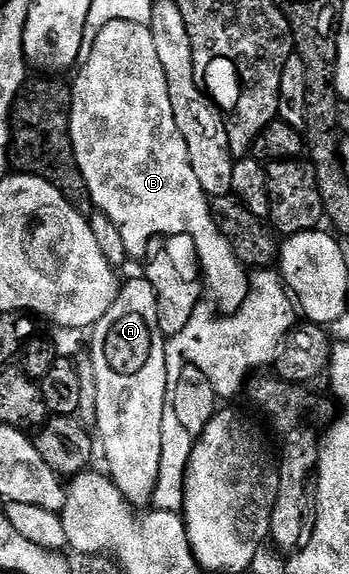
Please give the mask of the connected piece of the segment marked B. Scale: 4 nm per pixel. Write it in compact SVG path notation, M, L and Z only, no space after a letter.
M124 18L114 19L108 24L104 24L104 28L100 28L100 32L92 44L92 52L85 55L84 61L77 67L77 74L78 79L72 82L70 96L70 135L72 136L72 148L76 152L76 164L84 176L84 184L90 193L90 202L98 205L106 213L107 220L118 229L118 238L122 241L123 248L134 258L140 257L149 248L150 241L160 237L161 234L190 234L191 240L194 241L192 250L200 267L200 278L208 294L211 294L209 297L221 311L231 312L239 309L250 292L251 275L248 273L247 267L234 255L233 248L215 224L208 195L202 191L200 180L196 180L196 172L192 172L188 144L184 140L184 136L176 124L176 116L172 112L172 96L168 96L168 80L164 76L164 64L160 64L160 55L156 53L156 40L152 40L149 25L145 22L133 22Z

